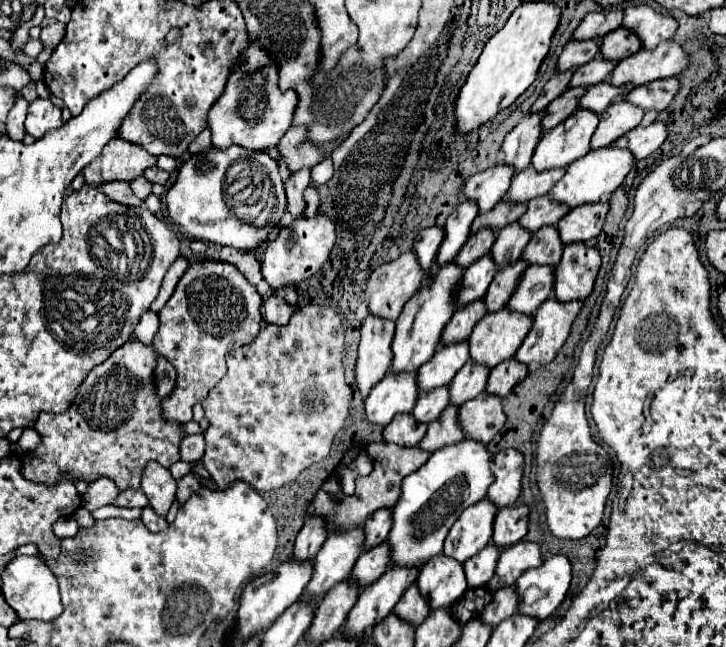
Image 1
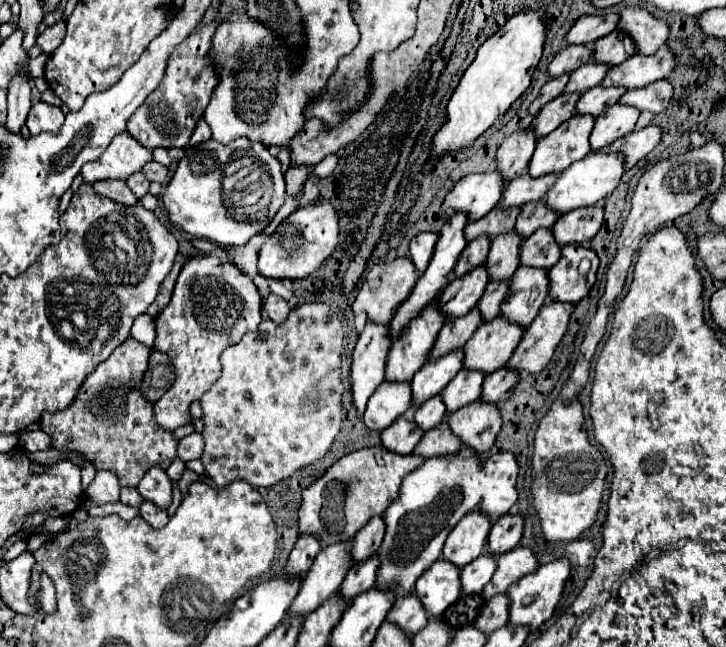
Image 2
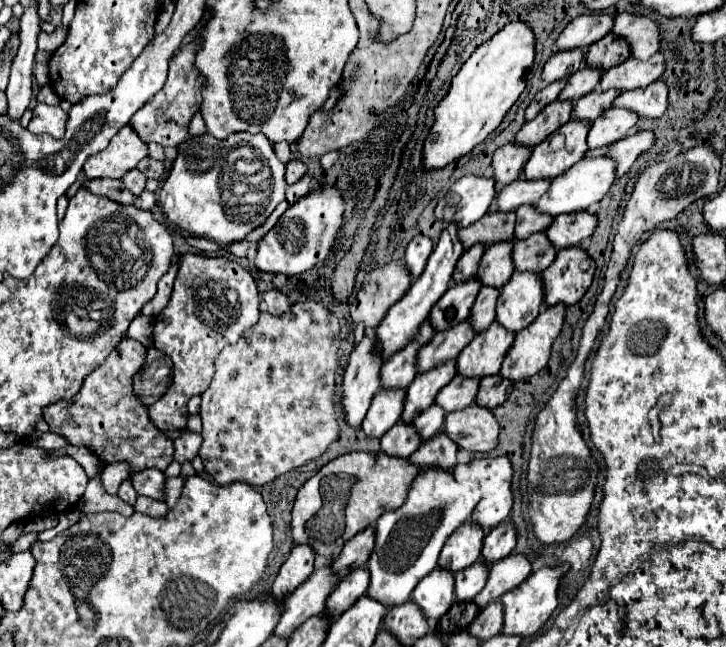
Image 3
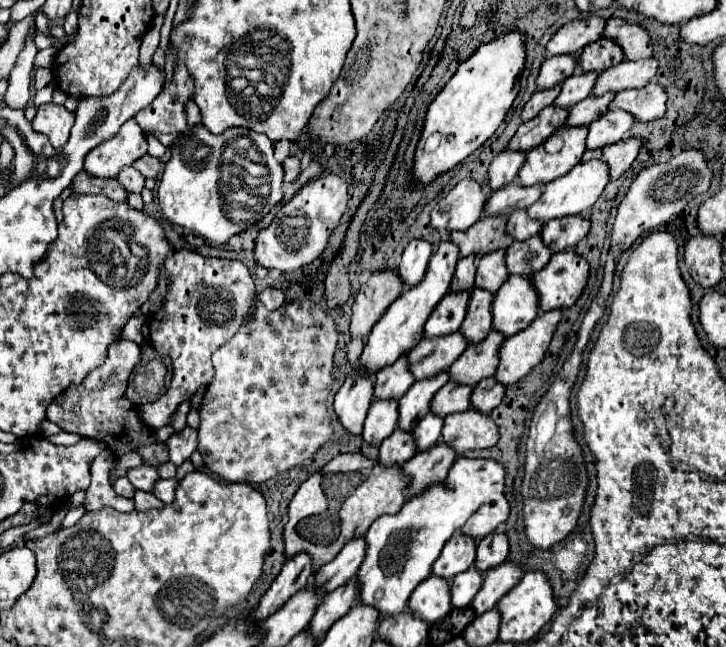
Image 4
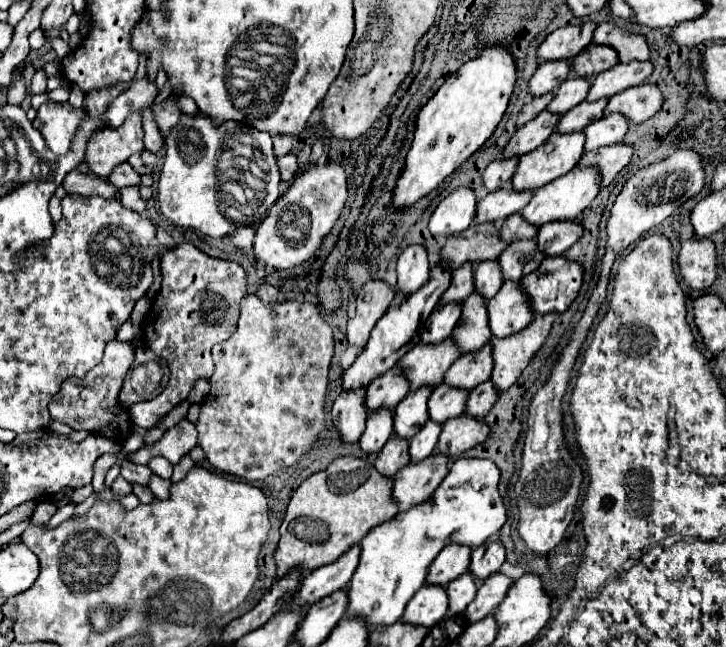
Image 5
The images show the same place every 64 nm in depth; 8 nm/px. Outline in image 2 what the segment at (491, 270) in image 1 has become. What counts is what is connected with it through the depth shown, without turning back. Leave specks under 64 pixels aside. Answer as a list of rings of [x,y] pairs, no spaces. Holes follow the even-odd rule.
[[[476,266],[462,278],[452,280],[440,296],[440,310],[446,316],[446,320],[464,316],[478,304],[478,300],[484,294],[484,288],[488,286],[488,270],[486,266]]]

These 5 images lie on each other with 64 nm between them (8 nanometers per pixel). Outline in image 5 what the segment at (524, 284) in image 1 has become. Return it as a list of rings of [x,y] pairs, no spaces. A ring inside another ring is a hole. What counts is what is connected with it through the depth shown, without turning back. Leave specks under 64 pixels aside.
[[[506,280],[500,292],[488,300],[490,330],[496,338],[506,338],[534,320],[534,310],[530,306],[528,294],[522,290],[520,282]]]

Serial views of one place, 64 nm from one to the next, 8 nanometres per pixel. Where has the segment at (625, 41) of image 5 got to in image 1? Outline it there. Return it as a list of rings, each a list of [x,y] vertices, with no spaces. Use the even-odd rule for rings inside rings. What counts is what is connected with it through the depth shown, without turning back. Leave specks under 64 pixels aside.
[[[646,4],[640,6],[628,6],[624,16],[624,28],[634,30],[642,38],[642,46],[646,50],[656,48],[662,40],[668,40],[674,36],[678,22],[672,16],[660,14],[652,10]]]

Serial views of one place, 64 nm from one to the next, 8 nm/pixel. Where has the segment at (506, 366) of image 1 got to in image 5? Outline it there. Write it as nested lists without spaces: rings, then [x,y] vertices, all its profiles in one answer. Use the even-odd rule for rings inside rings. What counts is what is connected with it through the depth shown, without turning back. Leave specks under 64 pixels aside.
[[[492,380],[482,382],[482,384],[476,386],[474,390],[470,390],[468,404],[466,404],[466,414],[484,418],[484,416],[490,412],[490,408],[496,404],[498,394],[500,394],[500,392],[498,392],[496,386],[492,384]]]

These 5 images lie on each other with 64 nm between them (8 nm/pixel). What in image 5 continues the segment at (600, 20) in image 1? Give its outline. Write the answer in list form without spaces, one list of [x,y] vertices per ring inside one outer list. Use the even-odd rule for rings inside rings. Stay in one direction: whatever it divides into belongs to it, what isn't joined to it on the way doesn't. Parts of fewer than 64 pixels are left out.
[[[586,22],[580,26],[564,26],[564,28],[554,30],[540,44],[538,58],[544,62],[558,60],[558,58],[572,60],[576,54],[580,54],[592,42],[592,34],[594,34],[596,26],[598,24],[594,24],[594,22]]]

